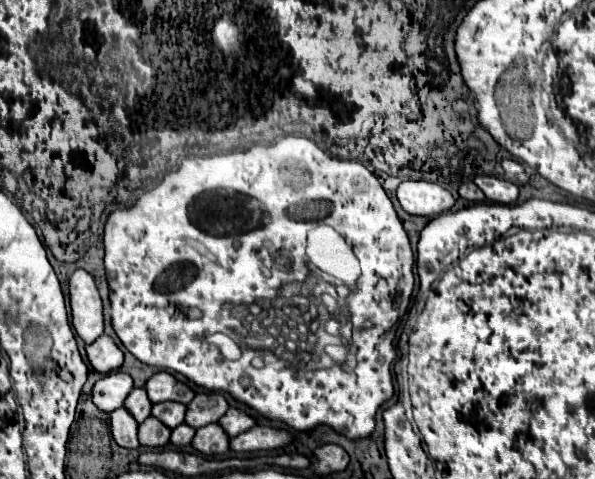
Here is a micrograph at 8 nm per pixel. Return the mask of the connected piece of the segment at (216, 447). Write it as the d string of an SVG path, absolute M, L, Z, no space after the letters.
M210 424L198 428L192 438L192 448L206 456L220 456L228 452L228 436L220 428L220 424Z

